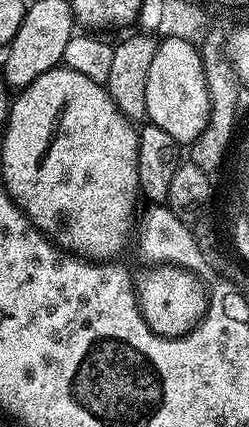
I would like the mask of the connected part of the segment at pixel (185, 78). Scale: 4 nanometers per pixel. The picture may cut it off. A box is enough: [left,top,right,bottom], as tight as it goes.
[147,37,212,145]

